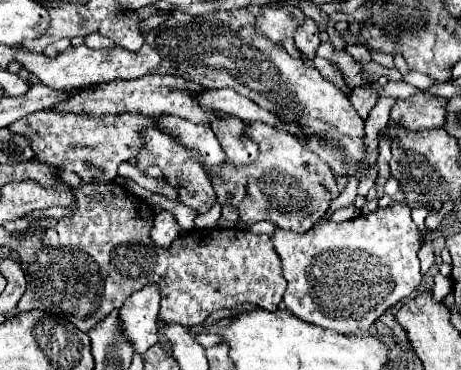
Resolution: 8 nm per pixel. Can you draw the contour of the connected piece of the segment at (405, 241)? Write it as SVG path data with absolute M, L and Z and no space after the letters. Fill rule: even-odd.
M405 201L343 223L317 223L311 233L277 229L271 239L283 263L283 277L287 279L283 303L307 323L343 335L363 335L387 307L407 299L419 287L421 269L417 251L425 243L425 237L433 241L439 237L439 231L423 233L413 223Z

